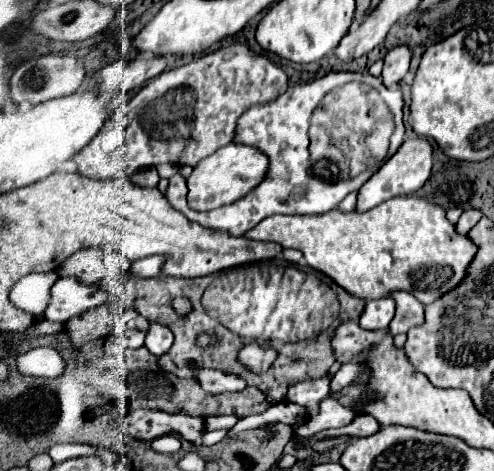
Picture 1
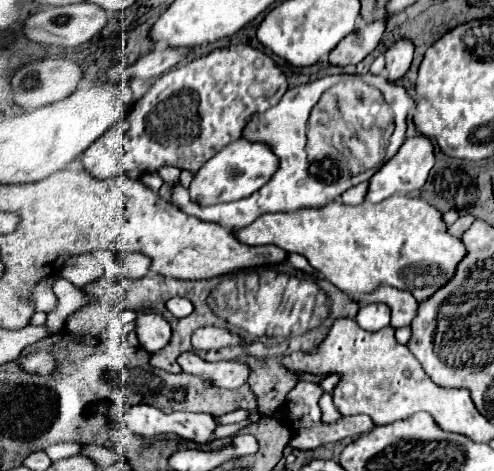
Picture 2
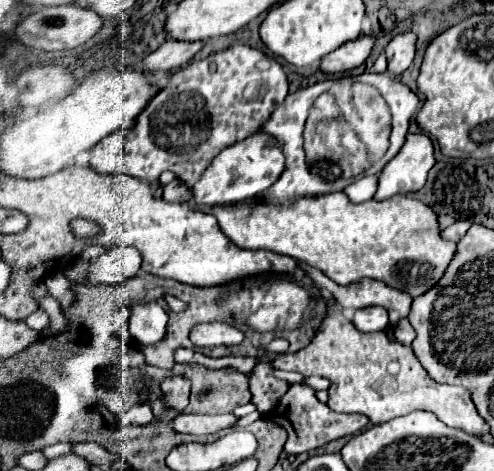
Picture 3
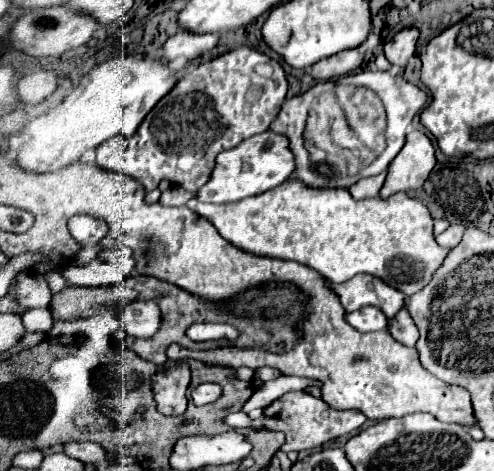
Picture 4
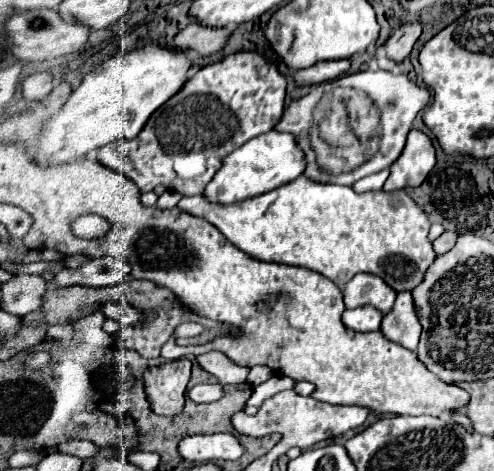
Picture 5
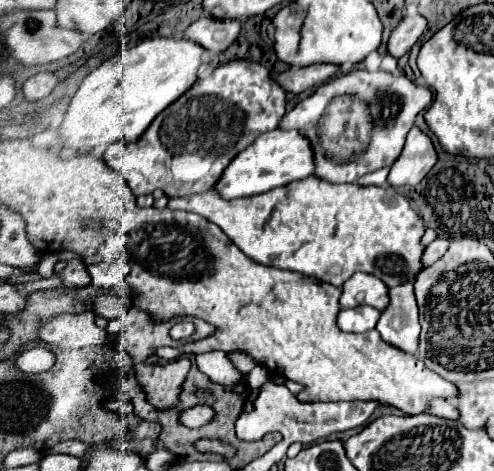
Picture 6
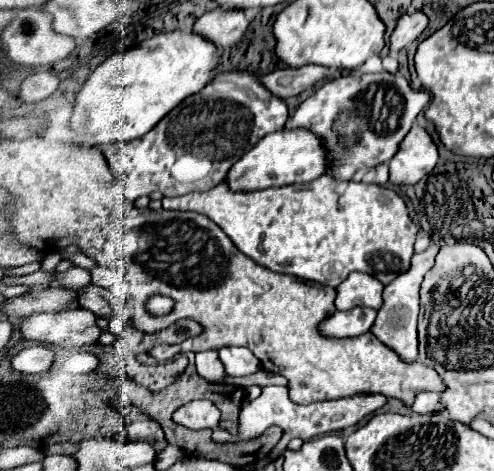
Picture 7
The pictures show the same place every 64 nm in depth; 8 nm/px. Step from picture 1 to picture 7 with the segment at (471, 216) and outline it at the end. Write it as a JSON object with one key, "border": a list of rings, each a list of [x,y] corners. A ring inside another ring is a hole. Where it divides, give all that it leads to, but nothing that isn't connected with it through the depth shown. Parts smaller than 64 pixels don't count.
{"border":[[[430,244],[428,250],[414,254],[412,256],[412,264],[408,268],[408,272],[396,276],[396,280],[392,280],[390,284],[384,286],[384,304],[378,310],[378,316],[370,328],[370,332],[382,340],[388,348],[392,348],[404,362],[412,364],[418,360],[418,336],[416,336],[416,320],[418,320],[418,306],[420,306],[420,282],[424,280],[424,274],[432,268],[434,264],[434,256],[440,248],[436,244]]]}

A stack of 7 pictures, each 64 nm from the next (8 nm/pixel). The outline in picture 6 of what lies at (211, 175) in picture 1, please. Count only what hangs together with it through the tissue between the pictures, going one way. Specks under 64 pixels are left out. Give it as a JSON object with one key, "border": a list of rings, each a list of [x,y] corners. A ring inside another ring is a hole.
{"border":[[[272,130],[260,136],[252,146],[248,146],[244,152],[240,152],[240,156],[232,160],[232,164],[224,170],[224,176],[218,180],[216,188],[228,200],[260,194],[276,186],[286,186],[290,182],[314,176],[314,168],[314,150],[306,136],[296,130]]]}

